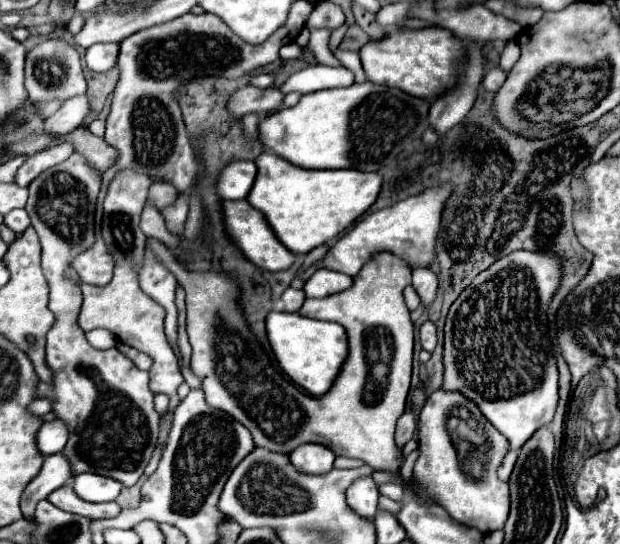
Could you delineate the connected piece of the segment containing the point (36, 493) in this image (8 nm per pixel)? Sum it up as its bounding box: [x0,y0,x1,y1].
[21,453,73,519]

